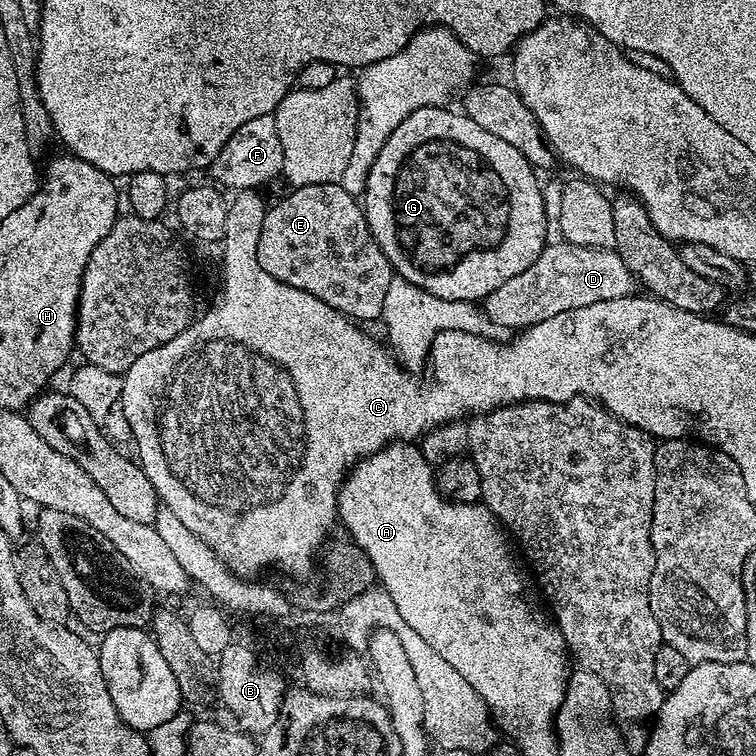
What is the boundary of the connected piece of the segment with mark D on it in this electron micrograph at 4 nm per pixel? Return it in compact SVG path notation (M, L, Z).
M549 243L542 250L542 254L538 254L538 262L534 262L534 266L510 278L510 282L502 282L502 286L498 286L494 294L482 301L482 311L493 324L501 329L523 330L538 322L546 322L546 318L554 318L554 314L578 310L578 306L594 306L594 302L610 302L610 298L626 298L637 291L636 277L611 247L590 248L586 244L559 243Z

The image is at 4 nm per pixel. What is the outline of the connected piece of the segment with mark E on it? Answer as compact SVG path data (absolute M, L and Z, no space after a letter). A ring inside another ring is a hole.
M338 182L292 188L289 193L265 211L262 230L254 237L262 270L294 290L314 294L353 322L379 321L394 273L370 234L361 201Z

